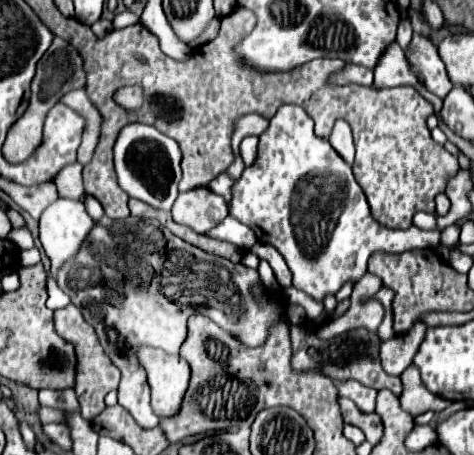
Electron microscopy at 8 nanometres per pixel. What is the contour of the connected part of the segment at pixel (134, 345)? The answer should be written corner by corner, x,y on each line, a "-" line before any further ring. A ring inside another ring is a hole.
104,217
96,223
94,233
90,233
90,241
82,245
82,253
78,253
70,265
64,265
58,275
58,285
68,295
88,297
88,313
94,321
104,321
104,341
106,345
116,345
110,347
110,353
122,371
118,403
132,411
140,427
152,429
158,427
160,417
150,405
150,385
138,361
138,349
150,345
178,355
188,335
188,317
196,313
198,305
206,305
208,299
220,297
236,299
236,323
246,323
246,343
262,345
266,341
266,329
278,319
286,321
286,315
272,303
256,303
250,293
250,285
256,279
258,271
202,251
172,235
158,221
138,217
114,221
-
76,267
98,267
98,275
78,275
-
164,291
168,291
168,297
-
108,335
116,335
116,341
108,341

